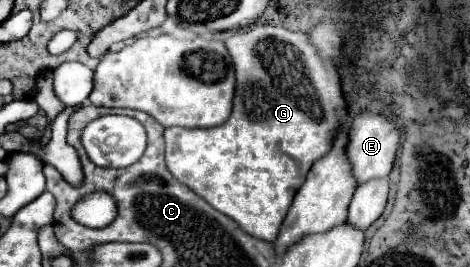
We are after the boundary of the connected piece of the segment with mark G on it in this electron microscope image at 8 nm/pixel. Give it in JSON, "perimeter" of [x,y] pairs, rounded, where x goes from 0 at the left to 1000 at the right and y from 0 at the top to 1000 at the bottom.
{"perimeter":[[[540,94],[502,116],[477,161],[502,258],[494,431],[481,461],[443,483],[357,476],[349,491],[353,618],[383,685],[404,700],[460,790],[498,820],[515,865],[579,910],[660,625],[706,558],[711,513],[728,468],[736,401],[723,296],[711,243],[694,213],[681,213],[681,191],[647,124],[583,94]]]}

